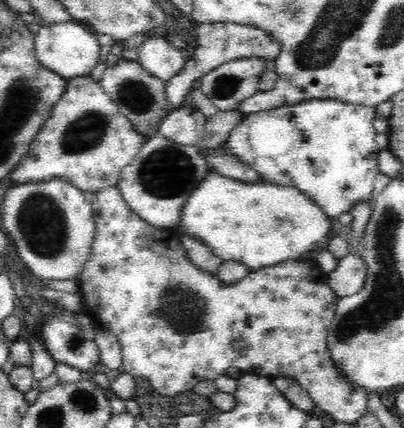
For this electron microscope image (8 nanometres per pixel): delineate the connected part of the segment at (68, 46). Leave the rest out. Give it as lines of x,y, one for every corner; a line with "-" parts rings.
74,19
51,25
42,24
35,34
35,49
38,62
46,69
60,74
67,81
70,78
90,75
90,72
96,68
96,64
101,61
101,45
95,32

